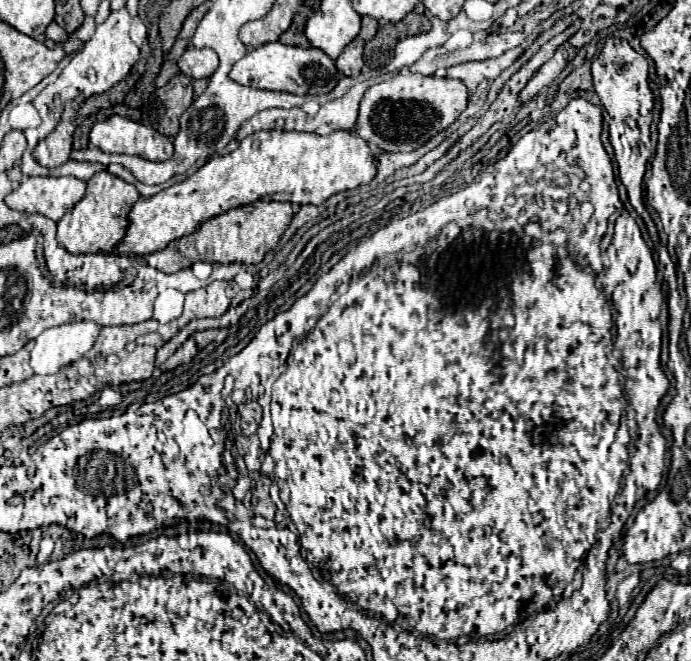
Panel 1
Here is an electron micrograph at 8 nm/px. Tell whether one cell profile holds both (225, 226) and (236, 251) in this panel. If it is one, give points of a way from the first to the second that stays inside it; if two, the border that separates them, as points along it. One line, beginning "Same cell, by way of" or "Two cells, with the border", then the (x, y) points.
Same cell, by way of (233, 237)

